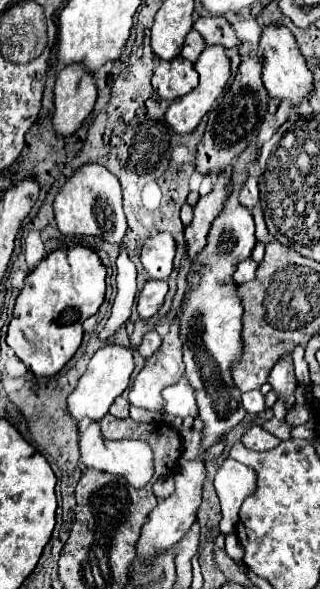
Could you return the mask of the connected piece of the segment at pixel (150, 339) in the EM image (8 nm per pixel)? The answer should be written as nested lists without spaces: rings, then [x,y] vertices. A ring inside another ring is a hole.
[[[151,330],[151,332],[147,332],[147,334],[143,336],[143,342],[141,342],[141,346],[139,346],[137,350],[139,350],[141,356],[149,358],[149,356],[155,354],[155,350],[157,350],[159,346],[161,346],[161,336],[159,336],[155,330]]]

